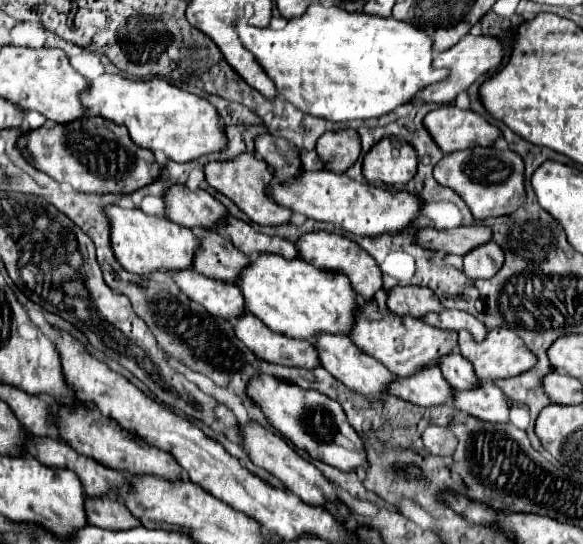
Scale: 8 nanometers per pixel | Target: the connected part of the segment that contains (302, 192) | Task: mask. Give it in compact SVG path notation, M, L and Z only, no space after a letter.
M303 170L299 180L293 180L291 184L273 184L269 188L269 194L275 202L291 208L293 212L305 214L307 218L319 222L331 222L337 228L343 228L345 232L351 232L355 236L371 238L405 230L421 214L423 208L423 200L407 190L383 190L367 182L355 182L347 174L335 174L329 170Z

